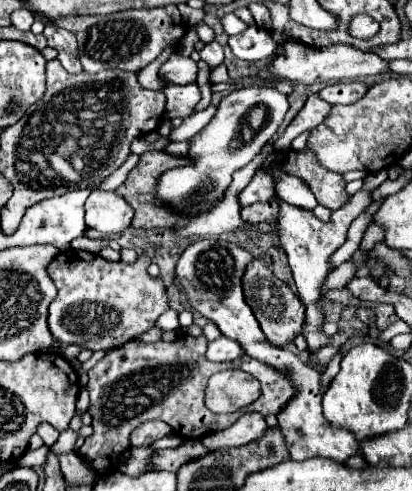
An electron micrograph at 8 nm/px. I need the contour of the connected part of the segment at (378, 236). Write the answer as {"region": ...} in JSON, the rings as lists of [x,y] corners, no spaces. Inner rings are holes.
{"region":[[[370,223],[368,229],[364,231],[364,237],[362,237],[362,243],[360,243],[360,251],[362,253],[370,253],[374,249],[376,243],[384,241],[384,227],[378,225],[378,223]]]}

